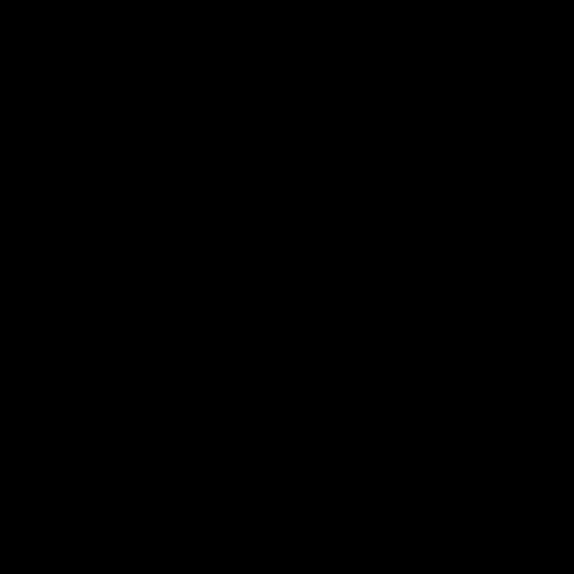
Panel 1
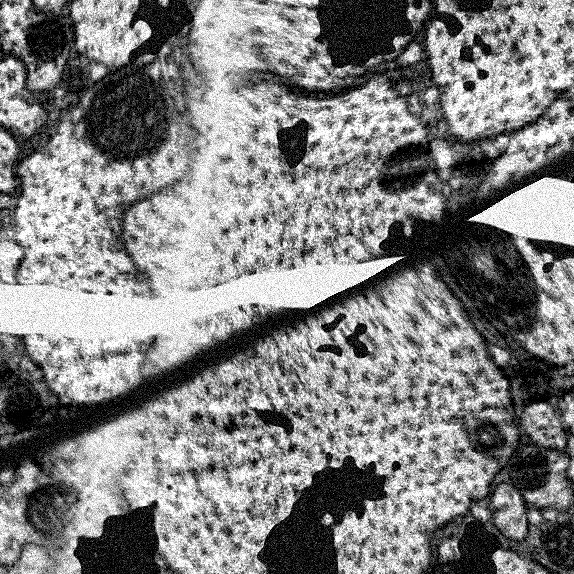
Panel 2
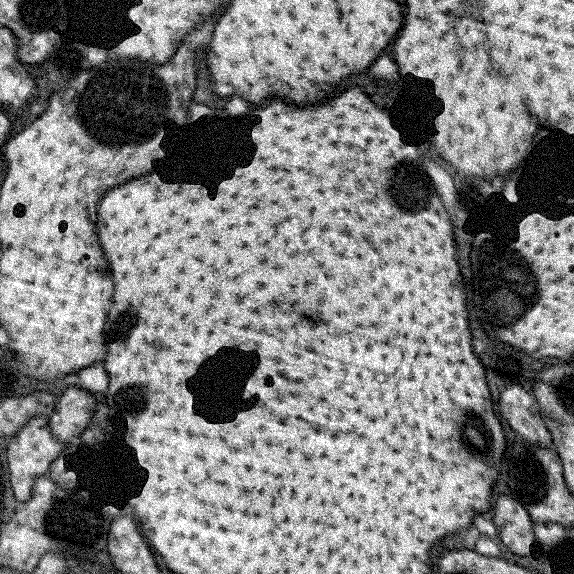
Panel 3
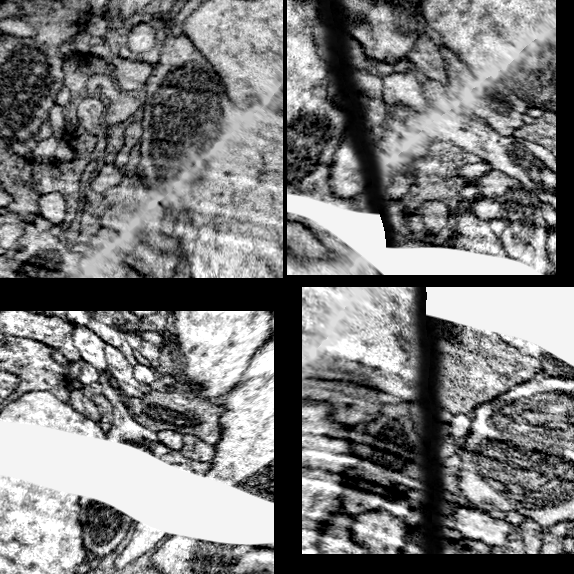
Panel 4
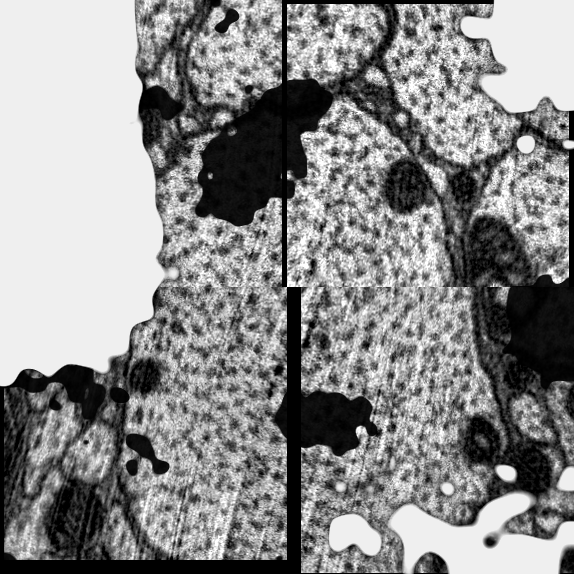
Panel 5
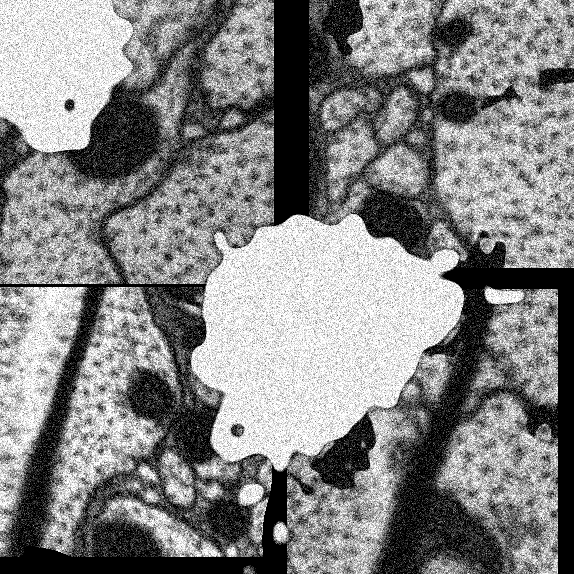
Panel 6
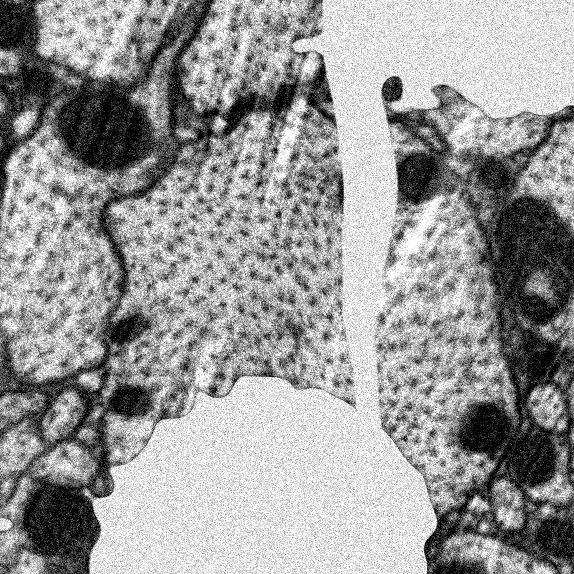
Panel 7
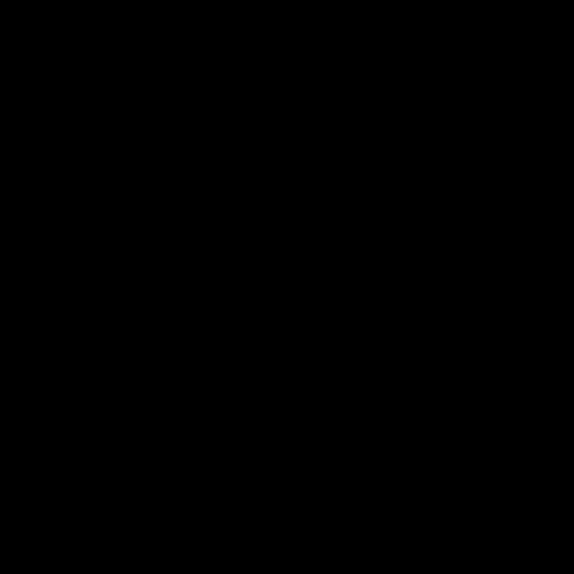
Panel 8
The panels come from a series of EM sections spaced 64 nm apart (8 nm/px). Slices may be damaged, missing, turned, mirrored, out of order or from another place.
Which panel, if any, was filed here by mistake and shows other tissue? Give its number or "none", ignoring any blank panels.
4

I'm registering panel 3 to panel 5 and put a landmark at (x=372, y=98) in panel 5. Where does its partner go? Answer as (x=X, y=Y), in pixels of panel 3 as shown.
(x=380, y=91)

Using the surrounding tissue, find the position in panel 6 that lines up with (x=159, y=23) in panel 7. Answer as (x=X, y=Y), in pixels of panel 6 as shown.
(x=178, y=20)

